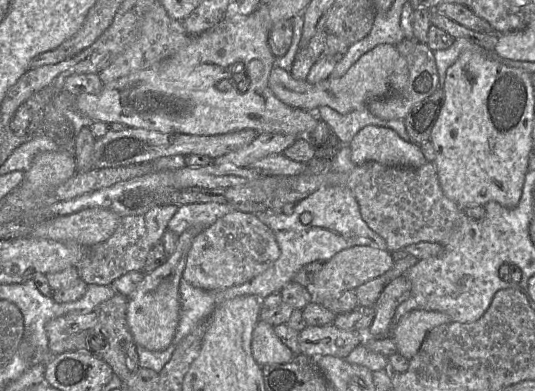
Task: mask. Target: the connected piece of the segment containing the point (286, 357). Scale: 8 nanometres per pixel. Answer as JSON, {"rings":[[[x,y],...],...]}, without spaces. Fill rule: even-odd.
{"rings":[[[259,320],[253,330],[251,340],[252,355],[260,366],[284,364],[295,356],[276,335],[274,327]]]}

